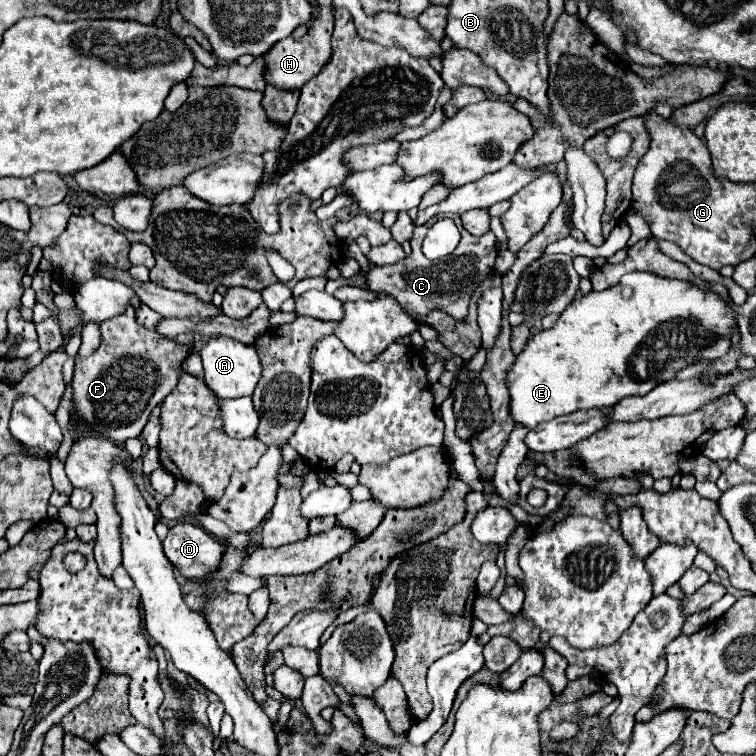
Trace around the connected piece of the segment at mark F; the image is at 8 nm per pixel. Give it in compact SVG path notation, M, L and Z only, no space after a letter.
M127 308L121 316L115 316L103 324L99 324L101 332L101 344L99 348L87 356L75 360L75 372L73 372L73 392L75 392L75 424L85 422L91 424L93 430L105 438L113 438L113 442L125 442L127 438L137 438L147 424L149 414L153 408L165 400L165 396L175 388L179 374L181 374L181 362L191 354L191 346L177 344L171 338L163 338L153 330L147 330L137 324L135 320L135 308Z

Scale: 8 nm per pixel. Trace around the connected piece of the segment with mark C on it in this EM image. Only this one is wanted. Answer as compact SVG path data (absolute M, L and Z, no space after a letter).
M451 214L447 216L451 220L455 220L455 224L459 226L461 232L461 242L457 246L457 250L439 260L437 264L427 260L421 252L421 242L425 238L425 232L429 226L433 226L435 218L431 218L427 224L415 228L415 236L411 238L411 256L407 256L403 262L399 264L389 264L389 266L373 266L367 274L365 274L365 288L371 292L379 292L379 294L391 294L395 296L395 300L399 300L399 304L405 310L411 310L419 316L427 316L427 312L439 308L441 312L447 312L449 316L453 316L455 320L465 320L467 318L467 306L469 306L469 298L473 294L473 290L491 274L495 258L497 258L497 238L493 236L493 232L487 232L483 236L473 236L469 234L463 226L459 216Z

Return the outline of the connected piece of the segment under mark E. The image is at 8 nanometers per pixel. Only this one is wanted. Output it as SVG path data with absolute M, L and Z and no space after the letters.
M649 272L625 274L621 284L613 288L587 296L579 294L551 330L537 332L529 338L525 350L517 354L515 364L507 372L507 388L511 392L509 414L515 424L531 430L539 422L575 410L611 408L627 396L645 396L657 384L675 378L677 370L685 368L689 358L699 354L717 336L731 338L729 328L735 324L735 312L713 290L703 292L689 282L659 278Z

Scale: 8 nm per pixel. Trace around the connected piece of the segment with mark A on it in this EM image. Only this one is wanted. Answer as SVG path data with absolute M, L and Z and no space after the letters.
M211 338L199 352L203 360L203 380L211 392L215 392L217 398L239 398L239 396L251 396L255 390L255 384L259 382L261 374L261 362L257 358L257 352L253 346L241 344L233 338Z

